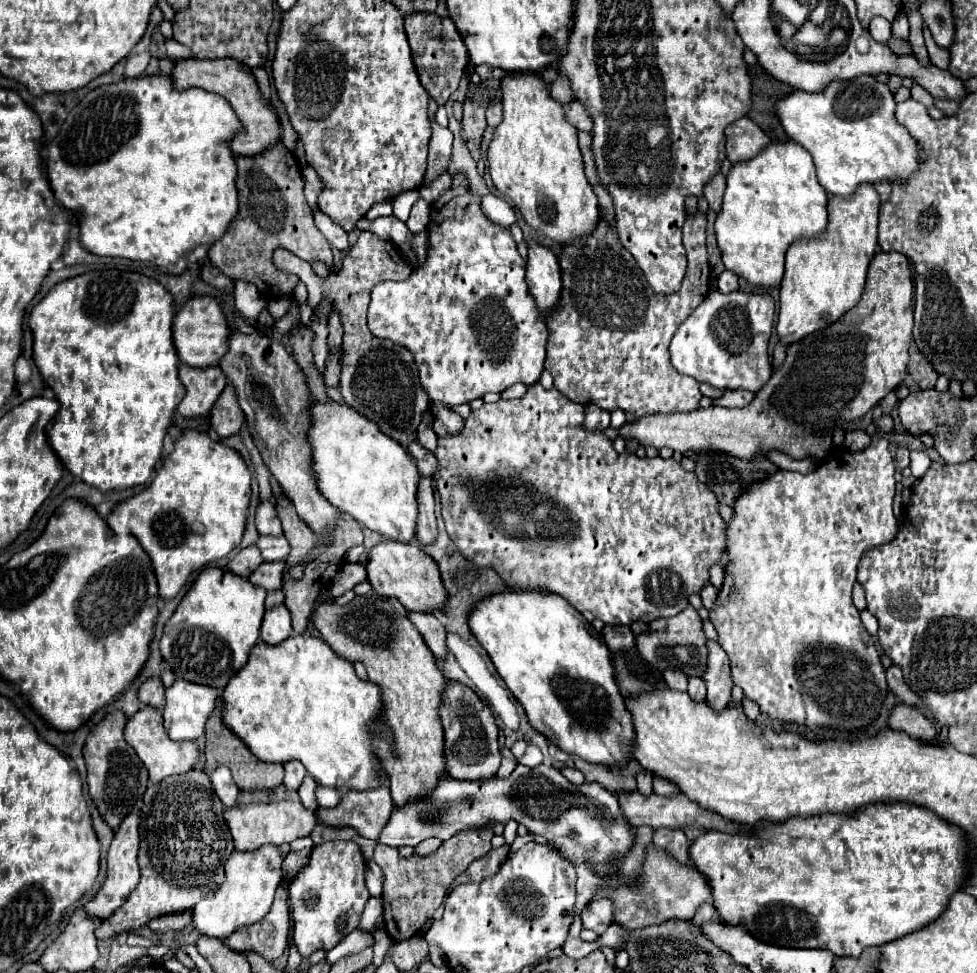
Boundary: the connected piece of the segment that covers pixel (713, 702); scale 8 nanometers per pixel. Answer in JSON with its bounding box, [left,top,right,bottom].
[703,640,733,712]

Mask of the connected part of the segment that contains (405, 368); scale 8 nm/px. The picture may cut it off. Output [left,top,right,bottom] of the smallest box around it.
[273,232,429,446]

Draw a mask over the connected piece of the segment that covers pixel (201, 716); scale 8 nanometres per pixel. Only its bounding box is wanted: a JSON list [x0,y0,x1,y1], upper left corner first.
[165,680,219,740]

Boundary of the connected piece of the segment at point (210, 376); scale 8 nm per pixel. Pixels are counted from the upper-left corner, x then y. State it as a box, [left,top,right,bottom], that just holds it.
[177,364,227,418]

